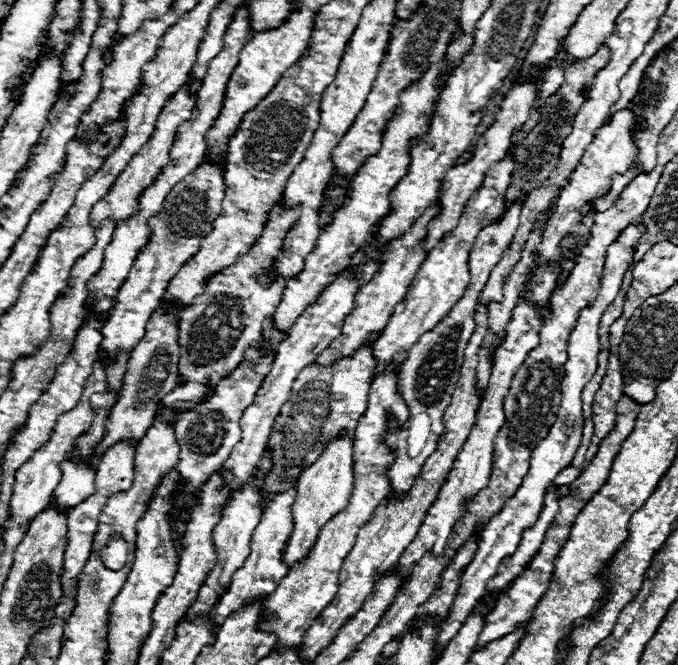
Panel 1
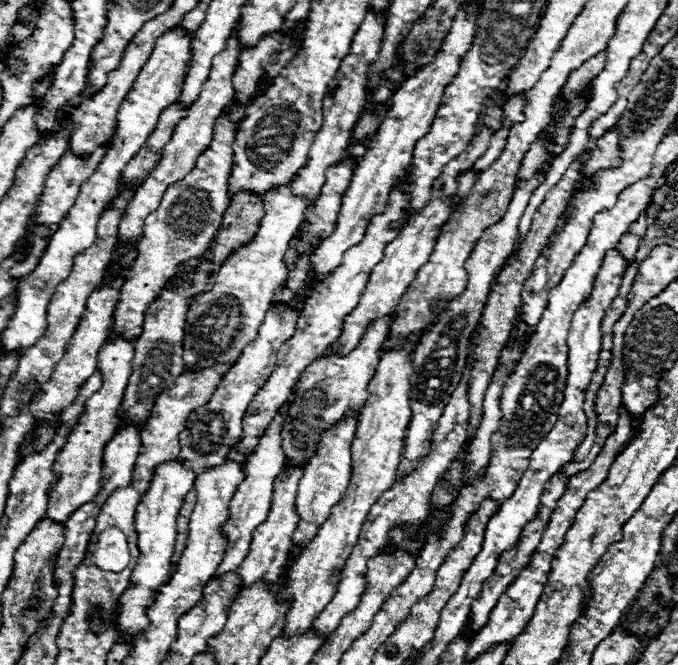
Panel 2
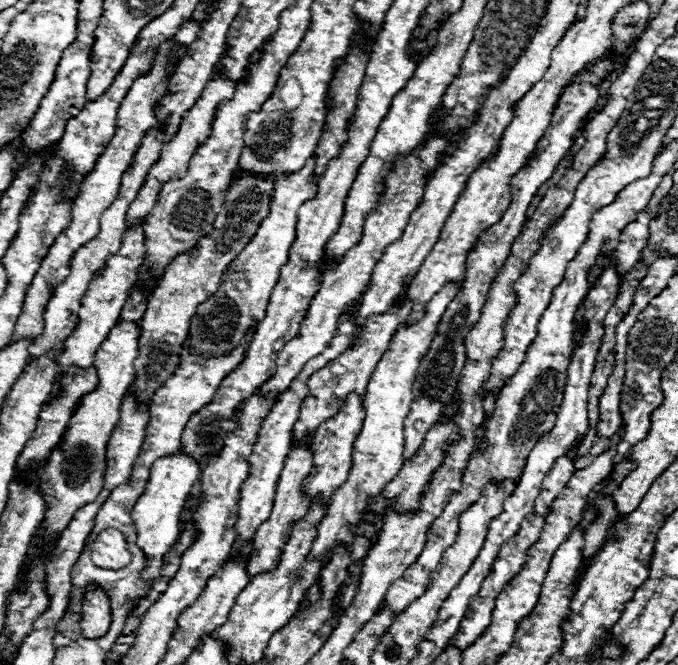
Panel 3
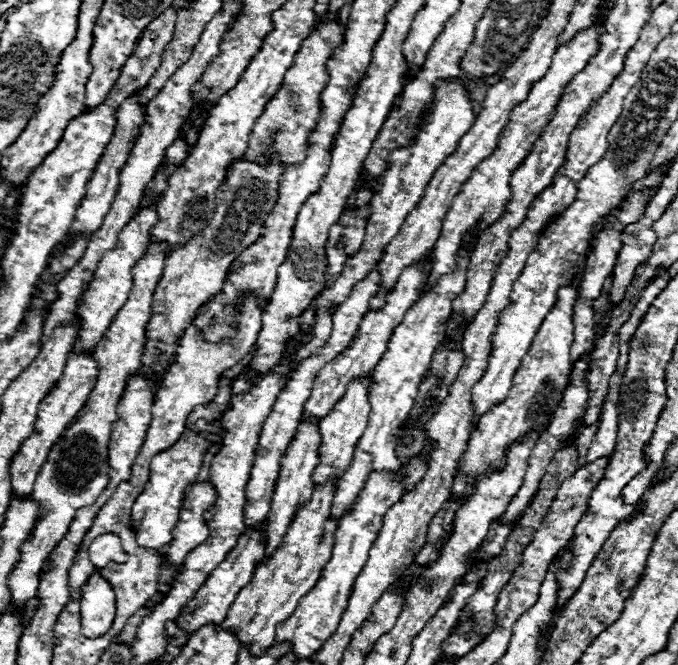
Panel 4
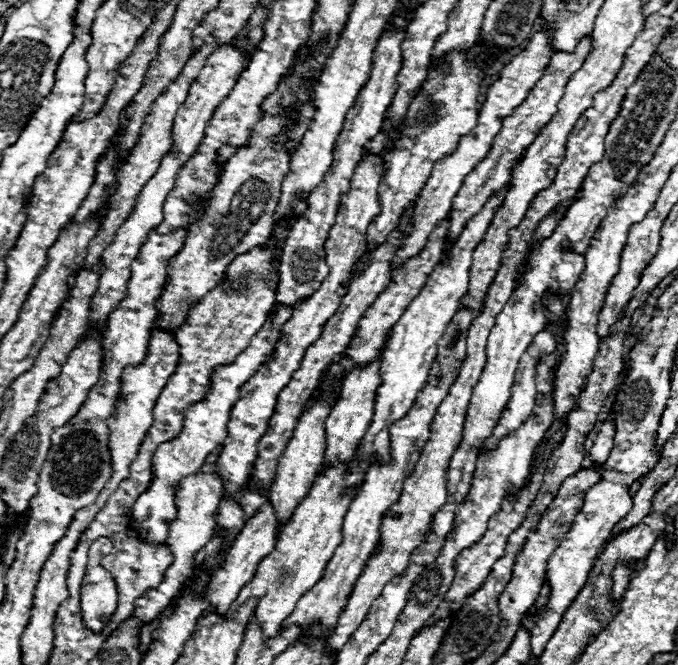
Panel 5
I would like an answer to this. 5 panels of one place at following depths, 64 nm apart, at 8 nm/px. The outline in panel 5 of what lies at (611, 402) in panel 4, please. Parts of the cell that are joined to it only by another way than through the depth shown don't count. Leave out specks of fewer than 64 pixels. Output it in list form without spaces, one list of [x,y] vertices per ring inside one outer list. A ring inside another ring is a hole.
[[[610,416],[610,418],[602,424],[602,430],[598,432],[598,436],[596,436],[596,440],[594,440],[594,446],[590,448],[590,458],[592,458],[592,462],[604,464],[604,460],[608,458],[612,446],[614,446],[614,416]]]

